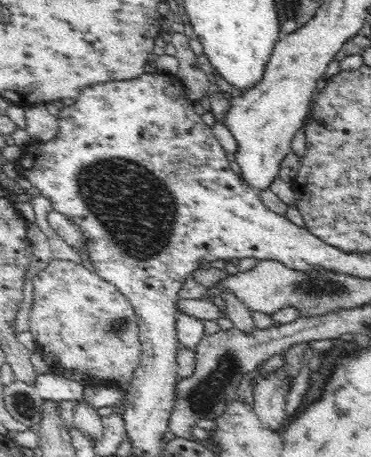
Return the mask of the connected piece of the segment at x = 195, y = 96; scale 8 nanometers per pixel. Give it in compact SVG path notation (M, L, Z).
M170 33L171 43L176 49L174 55L179 62L180 71L176 77L181 81L186 96L190 101L199 102L209 91L209 78L199 68L199 59L189 46L189 38L185 34Z

